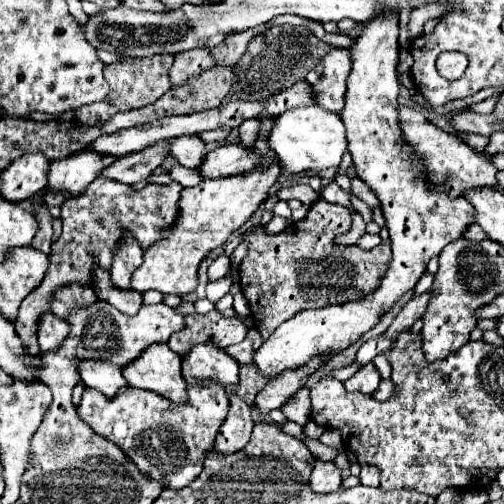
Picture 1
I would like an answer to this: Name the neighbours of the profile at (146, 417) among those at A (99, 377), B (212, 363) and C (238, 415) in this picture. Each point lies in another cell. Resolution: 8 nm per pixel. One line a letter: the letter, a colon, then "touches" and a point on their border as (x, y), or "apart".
A: touches (103, 393)
B: touches (207, 384)
C: touches (220, 424)

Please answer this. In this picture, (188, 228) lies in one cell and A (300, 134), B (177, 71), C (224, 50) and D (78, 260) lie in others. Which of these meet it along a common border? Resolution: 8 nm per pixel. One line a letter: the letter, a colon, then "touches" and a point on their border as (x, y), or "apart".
A: touches (270, 144)
B: apart
C: apart
D: touches (172, 226)

